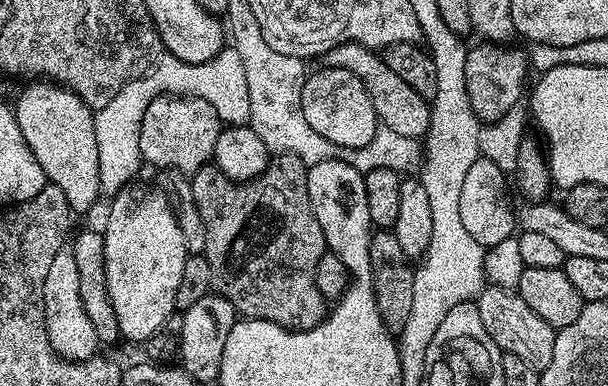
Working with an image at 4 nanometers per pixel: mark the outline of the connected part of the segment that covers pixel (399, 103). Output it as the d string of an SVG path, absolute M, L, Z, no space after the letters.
M344 42L320 55L319 62L321 66L347 68L355 72L359 80L363 80L363 88L367 88L375 104L375 112L382 127L399 132L402 136L424 139L429 130L430 99L419 96L411 84L406 84L396 72L391 72L380 53L374 52L370 47L360 46L358 42Z

